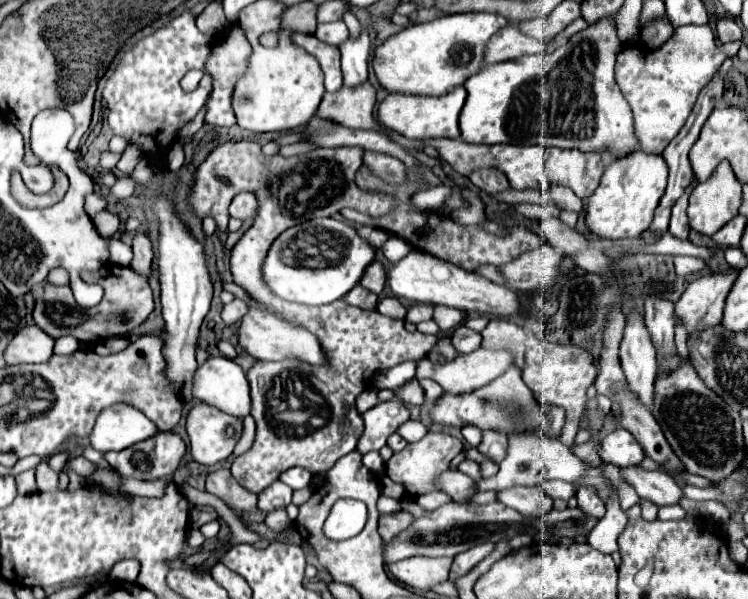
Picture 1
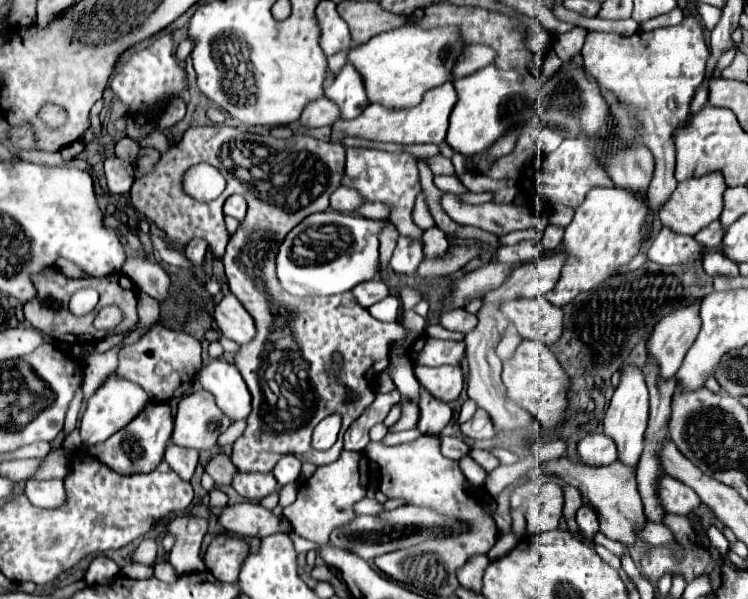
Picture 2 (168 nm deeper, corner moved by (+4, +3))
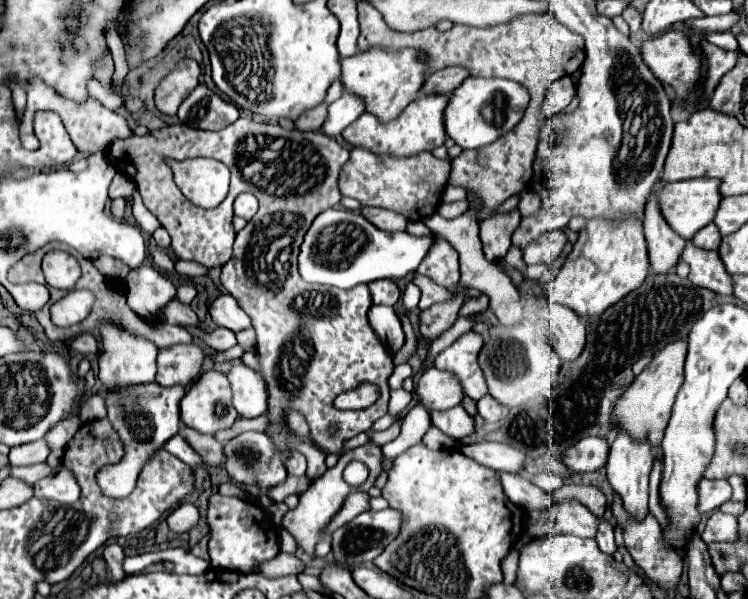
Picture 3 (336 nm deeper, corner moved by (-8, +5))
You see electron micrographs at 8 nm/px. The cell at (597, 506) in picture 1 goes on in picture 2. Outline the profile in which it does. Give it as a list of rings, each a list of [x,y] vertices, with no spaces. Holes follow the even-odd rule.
[[[584,504],[580,508],[580,512],[576,514],[576,522],[578,522],[580,532],[586,538],[594,538],[594,534],[598,532],[598,516],[596,516],[596,512],[588,504]]]

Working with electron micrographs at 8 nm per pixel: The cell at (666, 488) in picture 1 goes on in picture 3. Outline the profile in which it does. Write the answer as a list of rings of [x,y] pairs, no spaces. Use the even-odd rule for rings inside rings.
[[[702,478],[700,486],[698,486],[698,510],[700,510],[700,514],[710,512],[710,510],[722,506],[724,502],[728,502],[730,494],[732,494],[732,488],[730,488],[728,480]]]

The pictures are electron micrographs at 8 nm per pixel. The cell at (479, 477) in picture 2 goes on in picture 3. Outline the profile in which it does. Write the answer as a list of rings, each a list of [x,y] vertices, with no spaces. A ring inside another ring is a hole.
[[[500,472],[500,484],[504,494],[508,496],[510,502],[514,502],[516,506],[522,506],[524,510],[544,510],[552,504],[550,496],[540,490],[538,486],[530,484],[524,476],[520,474],[508,474],[508,472]]]

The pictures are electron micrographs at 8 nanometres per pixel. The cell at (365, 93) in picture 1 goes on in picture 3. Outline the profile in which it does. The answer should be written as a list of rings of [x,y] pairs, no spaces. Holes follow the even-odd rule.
[[[320,104],[320,106],[316,106],[316,108],[312,108],[312,110],[308,110],[308,112],[304,112],[294,124],[296,124],[296,128],[298,130],[304,130],[304,132],[308,132],[308,130],[318,130],[322,124],[324,124],[324,118],[328,116],[326,110],[328,108],[328,104]]]

